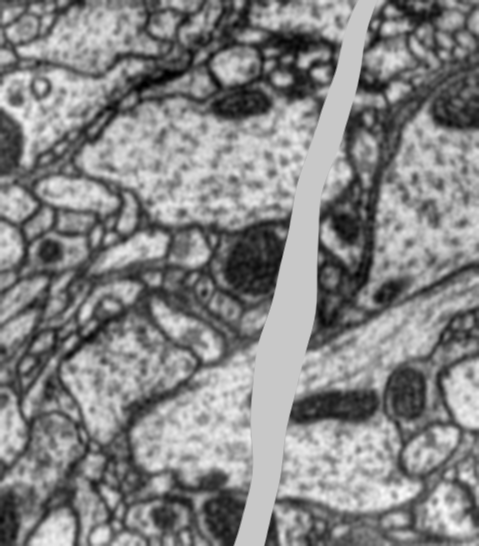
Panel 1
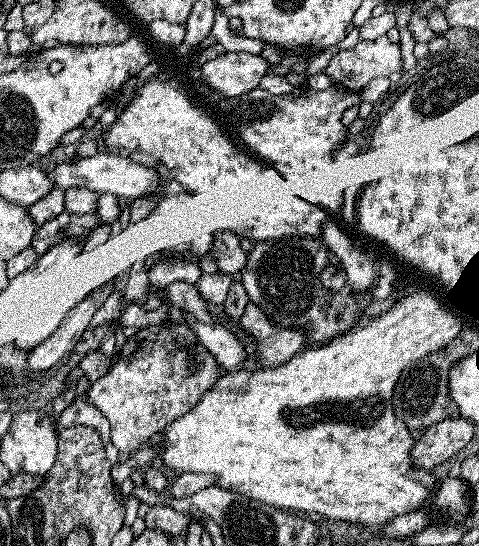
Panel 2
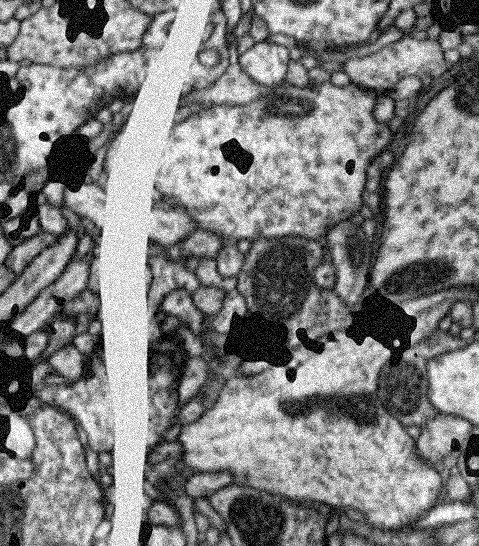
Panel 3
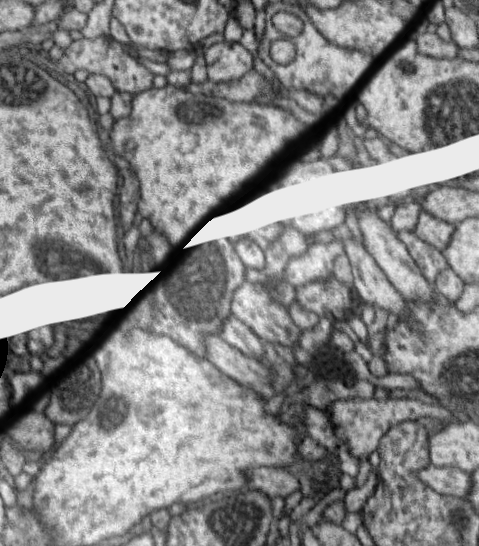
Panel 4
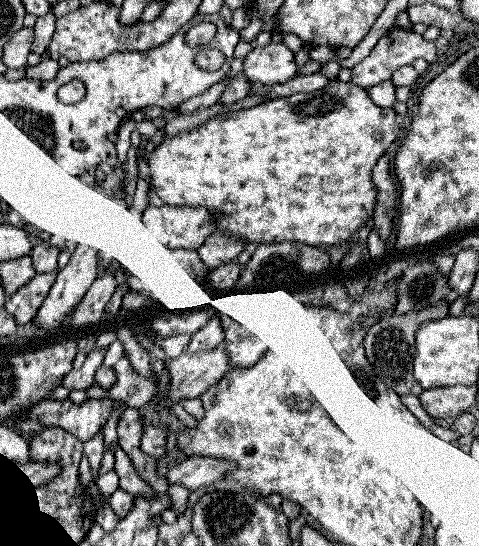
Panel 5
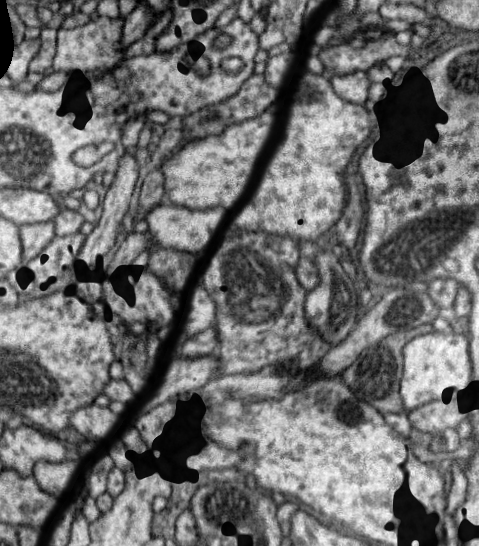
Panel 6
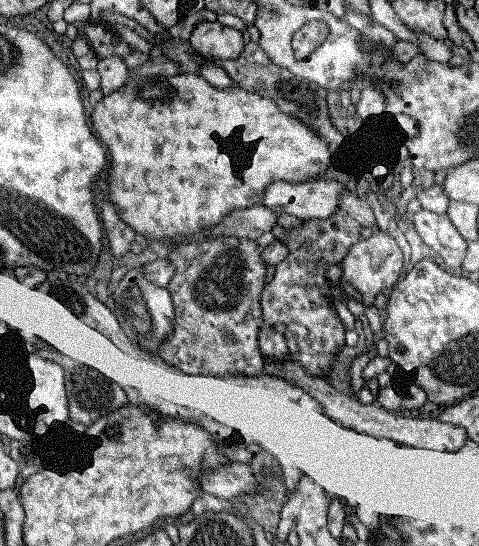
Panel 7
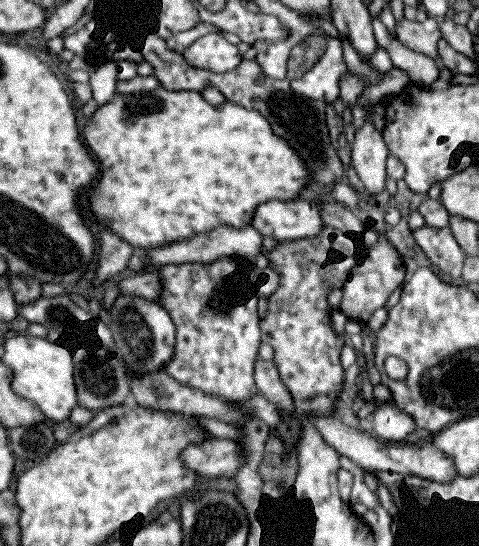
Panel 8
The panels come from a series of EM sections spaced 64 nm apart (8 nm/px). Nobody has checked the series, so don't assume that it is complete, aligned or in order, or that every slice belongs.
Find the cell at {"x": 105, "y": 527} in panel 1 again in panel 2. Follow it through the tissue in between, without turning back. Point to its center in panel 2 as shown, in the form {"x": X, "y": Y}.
{"x": 123, "y": 538}

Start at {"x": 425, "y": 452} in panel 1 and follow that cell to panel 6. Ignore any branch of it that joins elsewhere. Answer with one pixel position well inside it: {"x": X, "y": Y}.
{"x": 436, "y": 416}

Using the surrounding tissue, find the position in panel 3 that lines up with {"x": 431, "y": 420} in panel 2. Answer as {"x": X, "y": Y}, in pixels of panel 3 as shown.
{"x": 422, "y": 419}

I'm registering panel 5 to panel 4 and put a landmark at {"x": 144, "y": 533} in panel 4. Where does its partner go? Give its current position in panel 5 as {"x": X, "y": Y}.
{"x": 312, "y": 529}

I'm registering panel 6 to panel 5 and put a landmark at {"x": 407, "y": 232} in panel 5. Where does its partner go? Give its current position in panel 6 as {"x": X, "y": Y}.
{"x": 371, "y": 228}

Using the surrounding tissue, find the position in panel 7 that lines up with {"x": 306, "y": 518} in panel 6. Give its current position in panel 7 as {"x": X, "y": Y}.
{"x": 150, "y": 539}

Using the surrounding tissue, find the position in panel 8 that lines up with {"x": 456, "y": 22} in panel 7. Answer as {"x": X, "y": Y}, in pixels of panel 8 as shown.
{"x": 449, "y": 42}

